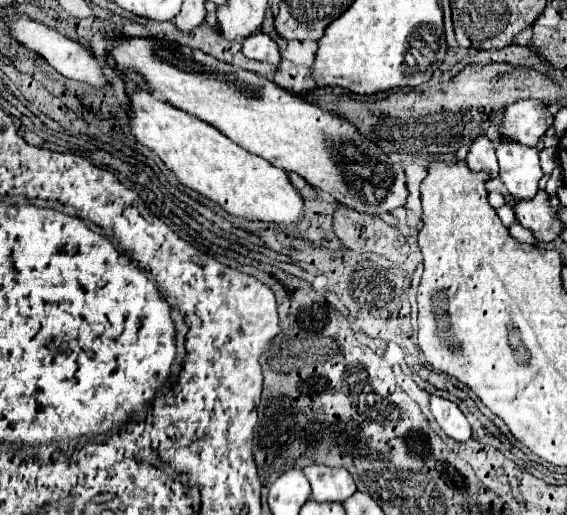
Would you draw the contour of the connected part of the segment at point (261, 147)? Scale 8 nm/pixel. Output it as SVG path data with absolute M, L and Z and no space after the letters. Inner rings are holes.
M120 38L112 40L108 48L108 58L114 60L116 70L120 72L138 72L144 78L146 90L152 92L158 100L168 102L196 118L212 124L222 134L226 134L232 142L240 144L248 152L266 158L270 164L298 172L310 186L318 186L320 190L328 192L336 202L368 214L368 216L382 216L390 214L392 210L406 206L408 190L406 190L406 176L398 162L392 162L372 140L364 138L354 124L346 118L338 116L336 112L326 112L314 104L304 102L288 94L284 88L276 86L274 82L258 76L254 72L236 68L232 64L220 62L202 50L192 50L188 46L158 40L158 38Z

